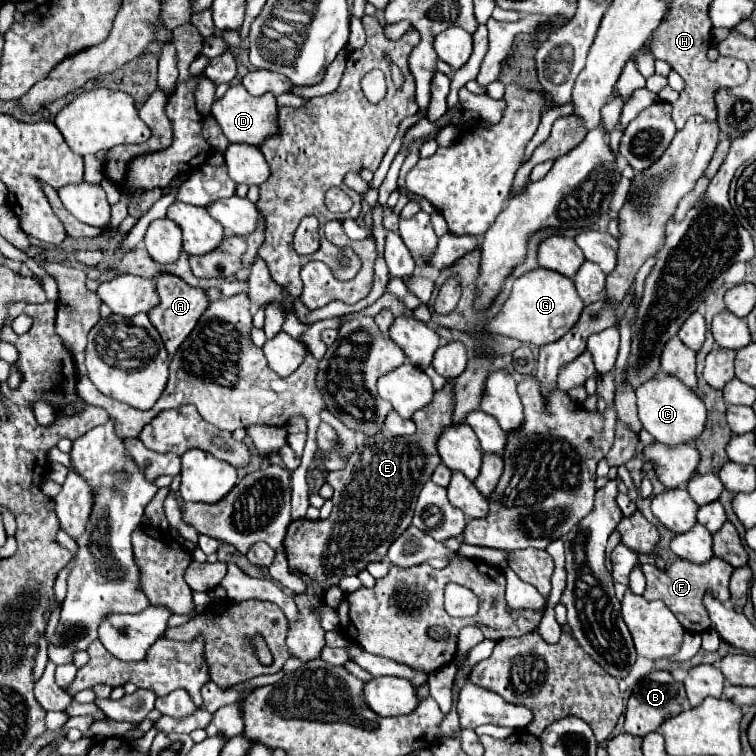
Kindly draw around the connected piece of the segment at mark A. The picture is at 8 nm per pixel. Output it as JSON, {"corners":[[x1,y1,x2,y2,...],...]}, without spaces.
{"corners":[[163,272,161,276,157,276,155,286,157,286,159,304,157,304,157,308,151,308,147,312,147,316,149,316,151,324,157,328,157,332,161,334,169,356,173,356,173,352,189,336,189,332,195,328,197,320,201,318,201,314,209,306,209,298,207,298,207,294,205,294,203,288,193,288,193,286,185,284,179,276,173,276,173,274,167,274,167,272]]}

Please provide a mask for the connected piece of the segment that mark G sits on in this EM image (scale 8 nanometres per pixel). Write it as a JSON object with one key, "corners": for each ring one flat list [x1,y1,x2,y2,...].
{"corners":[[539,266,515,280,511,296,505,300,501,310,487,320,485,326,493,334,511,336,521,342,531,342,535,346,541,346,555,342,565,332,569,332,569,328,573,328,573,324,577,322,583,306,585,304,579,298,571,278,561,276,559,272,549,272,547,268]]}

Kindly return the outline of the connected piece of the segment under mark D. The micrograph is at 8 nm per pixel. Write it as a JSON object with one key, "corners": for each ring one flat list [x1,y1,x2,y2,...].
{"corners":[[241,84,229,86,223,98,217,98,211,106,211,114,221,126,223,134,227,136,229,142,245,142,245,144,255,144,261,146,263,138,271,136,277,132,277,106,275,106,275,96,251,96,245,92]]}

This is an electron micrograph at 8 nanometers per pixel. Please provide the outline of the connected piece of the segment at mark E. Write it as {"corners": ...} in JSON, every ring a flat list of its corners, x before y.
{"corners":[[453,380,437,390,431,404,417,410,413,420,417,420,417,432,413,436,389,436,385,440,379,440,379,434,371,436,365,446,353,452,347,468,337,470,335,482,347,482,347,488,335,488,335,510,327,520,301,518,291,522,287,530,283,548,289,560,289,570,301,576,309,588,307,594,295,596,301,620,297,624,289,624,287,634,289,654,301,662,319,658,325,646,325,630,311,612,311,608,319,604,315,596,323,594,327,586,339,584,343,576,359,574,367,562,383,562,389,544,393,544,393,540,397,540,397,536,401,536,411,524,417,496,423,484,431,478,435,466,441,462,435,440,453,422]]}

